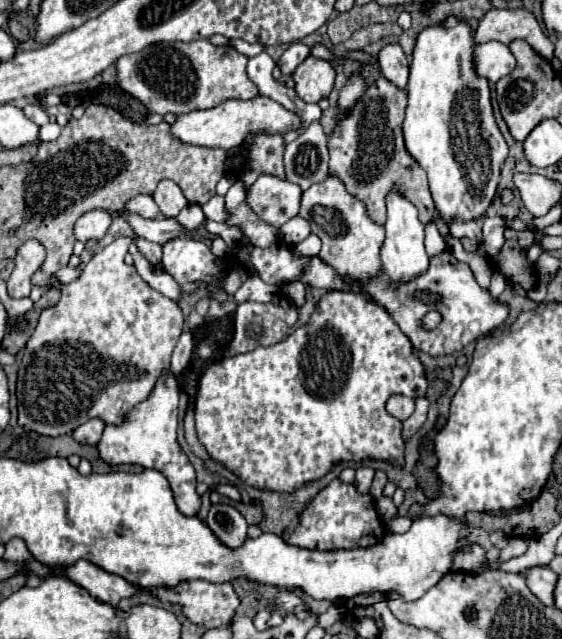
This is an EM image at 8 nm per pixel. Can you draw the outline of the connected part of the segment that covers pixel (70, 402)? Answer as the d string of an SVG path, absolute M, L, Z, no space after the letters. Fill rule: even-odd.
M124 245L104 247L86 263L76 281L62 287L60 301L42 311L30 341L26 343L16 391L18 423L48 437L72 433L92 417L112 425L120 423L136 403L150 395L160 371L170 367L170 355L182 333L182 323L184 315L180 307L154 291L132 265L124 263Z

